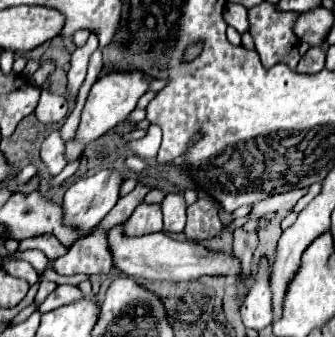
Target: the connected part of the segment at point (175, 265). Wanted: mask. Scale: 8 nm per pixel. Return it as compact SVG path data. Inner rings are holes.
M114 225L106 231L108 249L114 259L114 267L128 277L142 277L150 281L192 281L204 275L234 275L242 273L240 259L232 253L206 249L198 241L176 241L166 233L150 233L142 237L124 235L122 225Z

